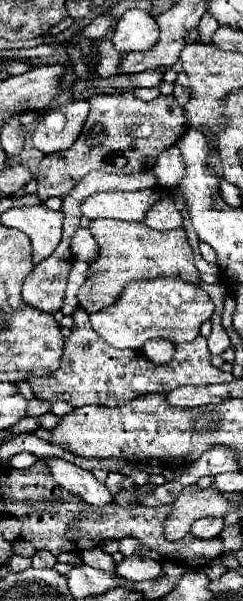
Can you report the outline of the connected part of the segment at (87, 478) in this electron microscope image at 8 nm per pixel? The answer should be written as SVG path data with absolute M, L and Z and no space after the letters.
M49 458L47 464L57 486L65 488L69 494L79 496L93 506L107 506L107 502L113 502L113 494L89 470L61 458Z

